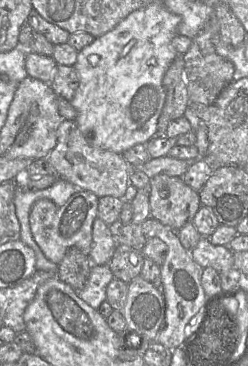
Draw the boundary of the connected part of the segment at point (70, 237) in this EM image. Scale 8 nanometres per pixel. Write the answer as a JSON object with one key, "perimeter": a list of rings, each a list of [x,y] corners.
{"perimeter":[[[78,190],[61,206],[48,199],[40,199],[34,203],[29,214],[31,233],[48,260],[58,265],[71,247],[76,247],[89,256],[93,223],[98,217],[98,200],[95,194]]]}

